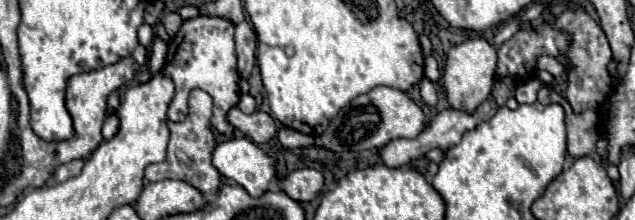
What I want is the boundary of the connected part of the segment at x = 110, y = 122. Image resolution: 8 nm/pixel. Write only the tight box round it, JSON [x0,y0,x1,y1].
[102,113,119,140]

